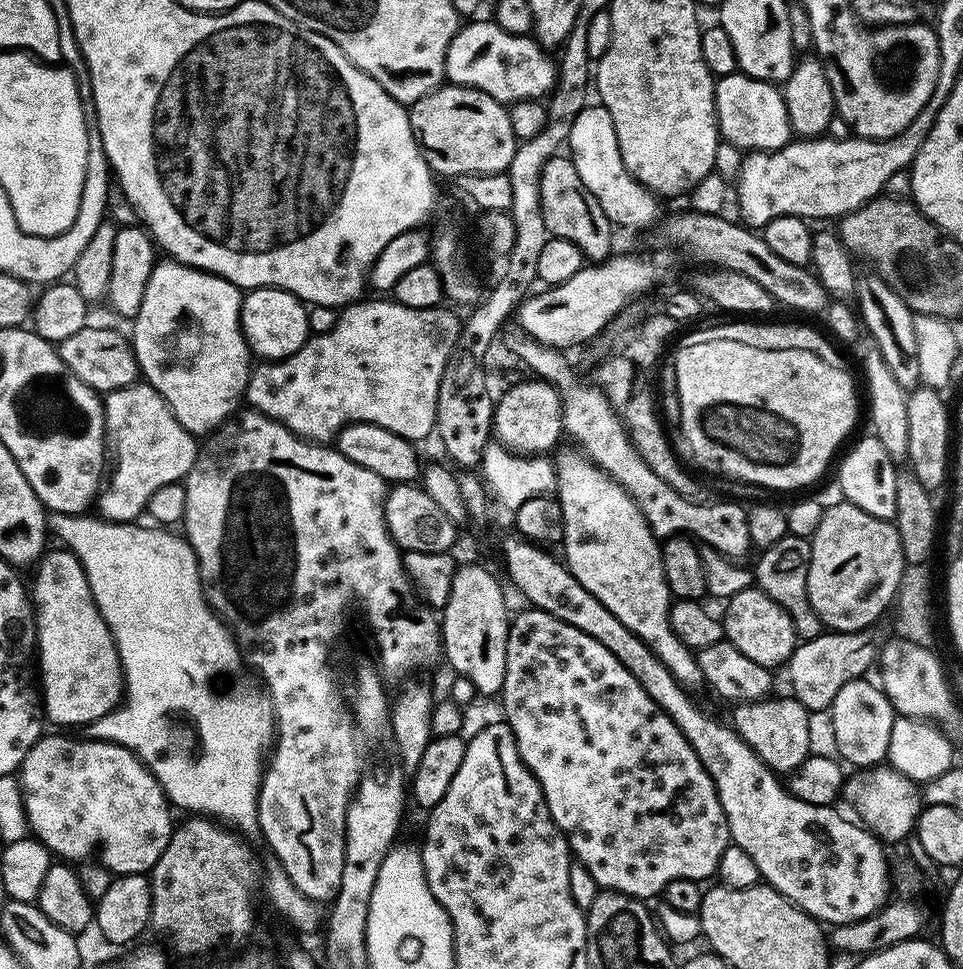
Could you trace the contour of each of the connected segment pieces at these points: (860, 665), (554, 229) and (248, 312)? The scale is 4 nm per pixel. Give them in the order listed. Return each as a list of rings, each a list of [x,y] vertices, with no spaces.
[[[825,631],[812,640],[797,643],[788,659],[786,671],[788,680],[792,683],[791,695],[809,713],[816,714],[831,709],[834,694],[846,686],[846,682],[861,679],[868,667],[875,665],[878,660],[878,644],[872,637],[871,631],[834,632]]]
[[[554,155],[544,164],[540,178],[540,196],[542,218],[545,219],[549,237],[574,242],[574,246],[578,246],[578,250],[588,262],[603,262],[613,255],[614,225],[594,195],[586,190],[574,162],[567,155]]]
[[[254,288],[243,293],[240,302],[240,328],[248,340],[249,349],[255,355],[257,352],[265,361],[282,360],[307,342],[310,335],[308,314],[305,301],[284,288]]]

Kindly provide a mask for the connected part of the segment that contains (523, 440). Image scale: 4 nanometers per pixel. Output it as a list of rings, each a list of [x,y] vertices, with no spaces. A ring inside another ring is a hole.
[[[528,378],[525,384],[513,383],[502,398],[495,401],[495,412],[493,414],[492,427],[494,436],[497,441],[511,450],[519,454],[548,454],[557,447],[560,436],[564,432],[563,424],[563,408],[560,405],[560,394],[557,389],[553,388],[549,383],[544,383],[541,379]]]

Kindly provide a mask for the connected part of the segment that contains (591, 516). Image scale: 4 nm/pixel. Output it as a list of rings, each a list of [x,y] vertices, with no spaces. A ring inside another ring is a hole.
[[[575,447],[568,448],[565,452],[557,451],[554,456],[556,472],[556,489],[558,503],[564,515],[564,548],[563,563],[568,569],[626,626],[638,639],[644,641],[646,647],[661,660],[674,674],[674,678],[689,690],[695,690],[704,684],[704,675],[698,666],[693,649],[687,648],[679,640],[670,626],[670,610],[674,603],[674,597],[668,591],[668,574],[664,567],[664,553],[662,544],[657,536],[652,533],[650,526],[643,517],[642,510],[632,499],[632,496],[619,482],[614,481],[598,465],[592,463],[584,452]]]

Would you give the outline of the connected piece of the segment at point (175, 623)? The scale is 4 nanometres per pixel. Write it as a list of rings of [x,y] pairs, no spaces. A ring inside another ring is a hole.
[[[53,512],[47,517],[49,533],[60,535],[60,540],[67,551],[73,552],[80,559],[94,602],[110,630],[120,655],[120,664],[124,667],[124,686],[126,699],[117,707],[110,717],[112,723],[111,739],[123,748],[129,748],[139,760],[154,774],[162,786],[165,796],[173,807],[188,810],[190,814],[213,818],[214,820],[238,831],[241,835],[259,833],[259,802],[262,769],[266,764],[264,747],[274,740],[274,709],[269,697],[262,691],[259,683],[251,684],[244,676],[232,676],[240,668],[242,653],[228,627],[221,617],[217,616],[204,599],[204,587],[200,584],[200,567],[196,564],[196,555],[191,544],[183,535],[175,536],[175,531],[165,530],[160,526],[143,528],[140,522],[113,522],[97,518],[92,514],[69,514]]]

